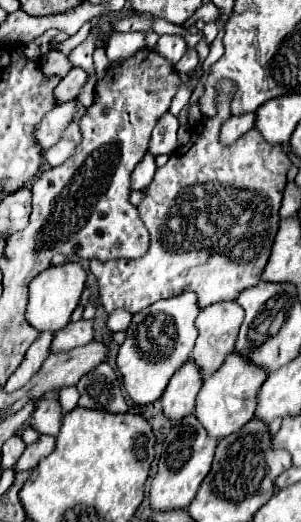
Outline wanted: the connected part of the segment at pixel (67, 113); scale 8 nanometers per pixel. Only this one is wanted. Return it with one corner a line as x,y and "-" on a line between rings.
76,100
66,102
66,104
60,104
60,106
54,106
40,120
40,124
34,130
34,140
38,142
38,146
44,148
44,150
48,150
50,146
54,146
58,142
58,136
60,136
62,128
66,128
66,124
70,120
74,120
76,112
78,112
76,110

